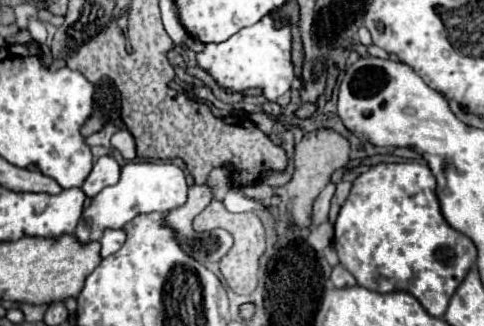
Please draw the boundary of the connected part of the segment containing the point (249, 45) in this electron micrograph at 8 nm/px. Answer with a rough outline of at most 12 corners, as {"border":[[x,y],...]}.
{"border":[[271,16],[209,44],[221,88],[275,102],[295,80],[289,26]]}

